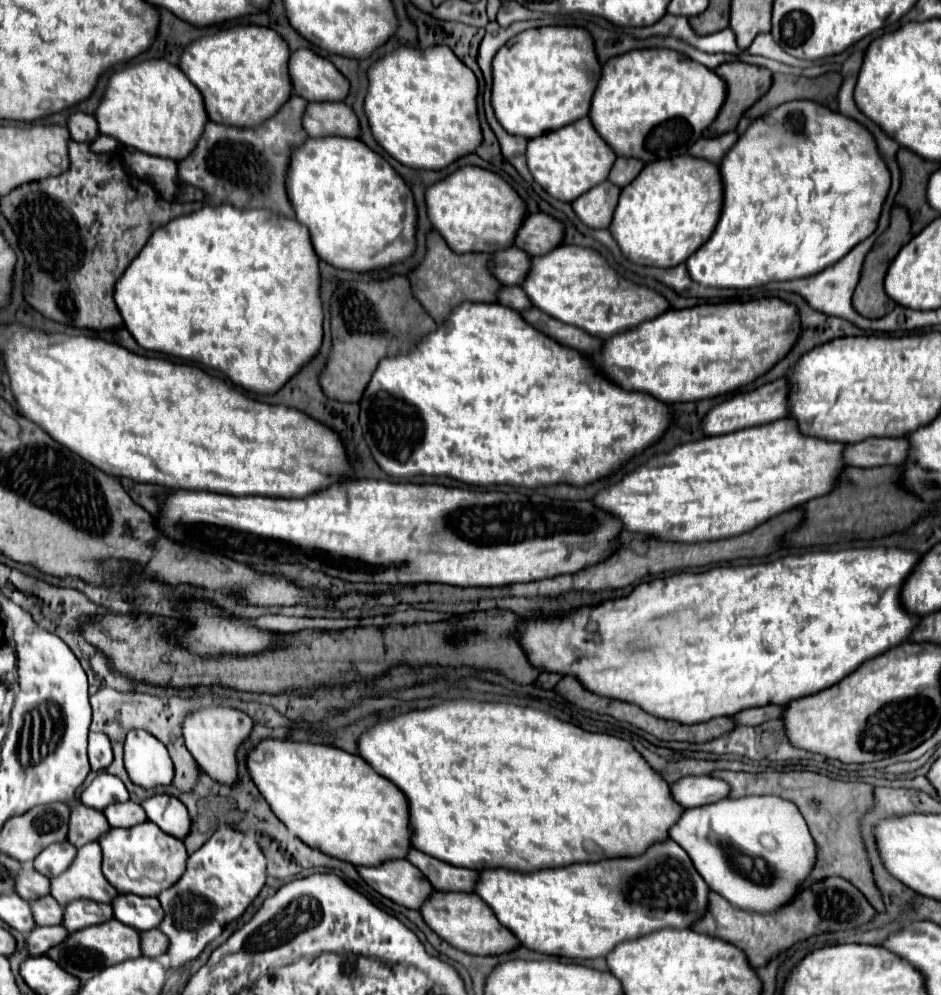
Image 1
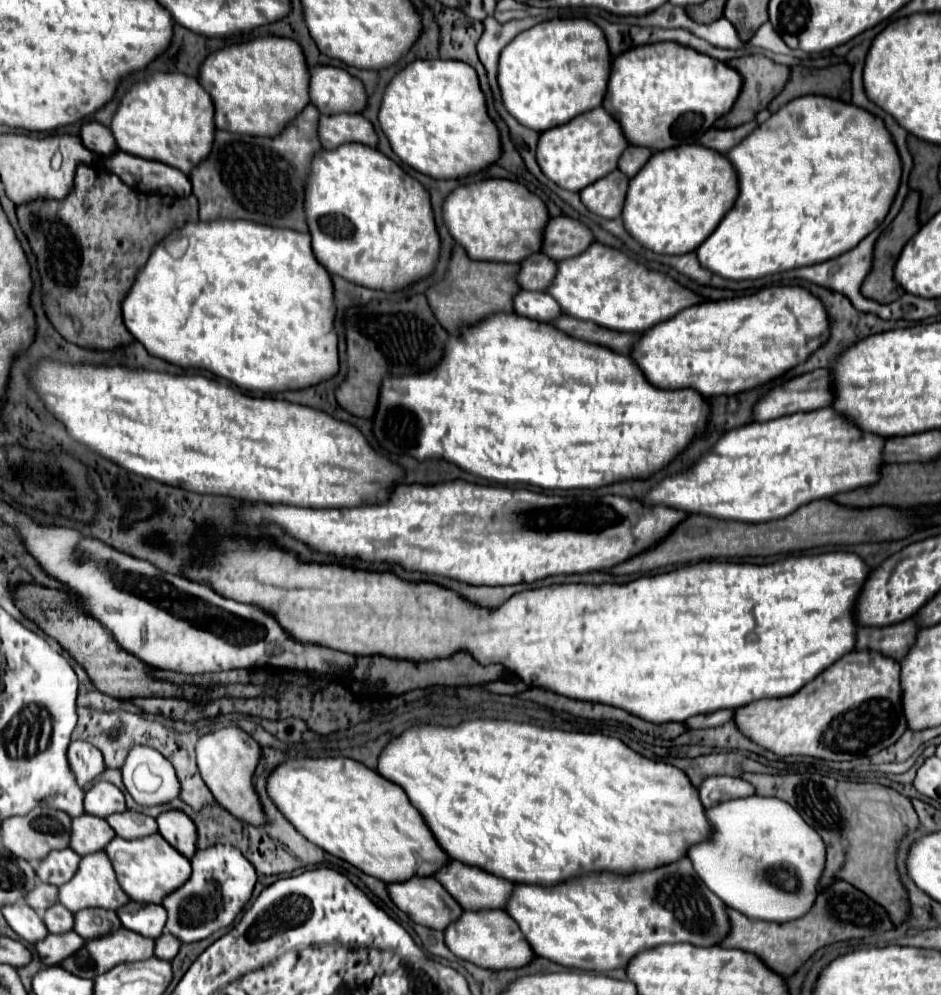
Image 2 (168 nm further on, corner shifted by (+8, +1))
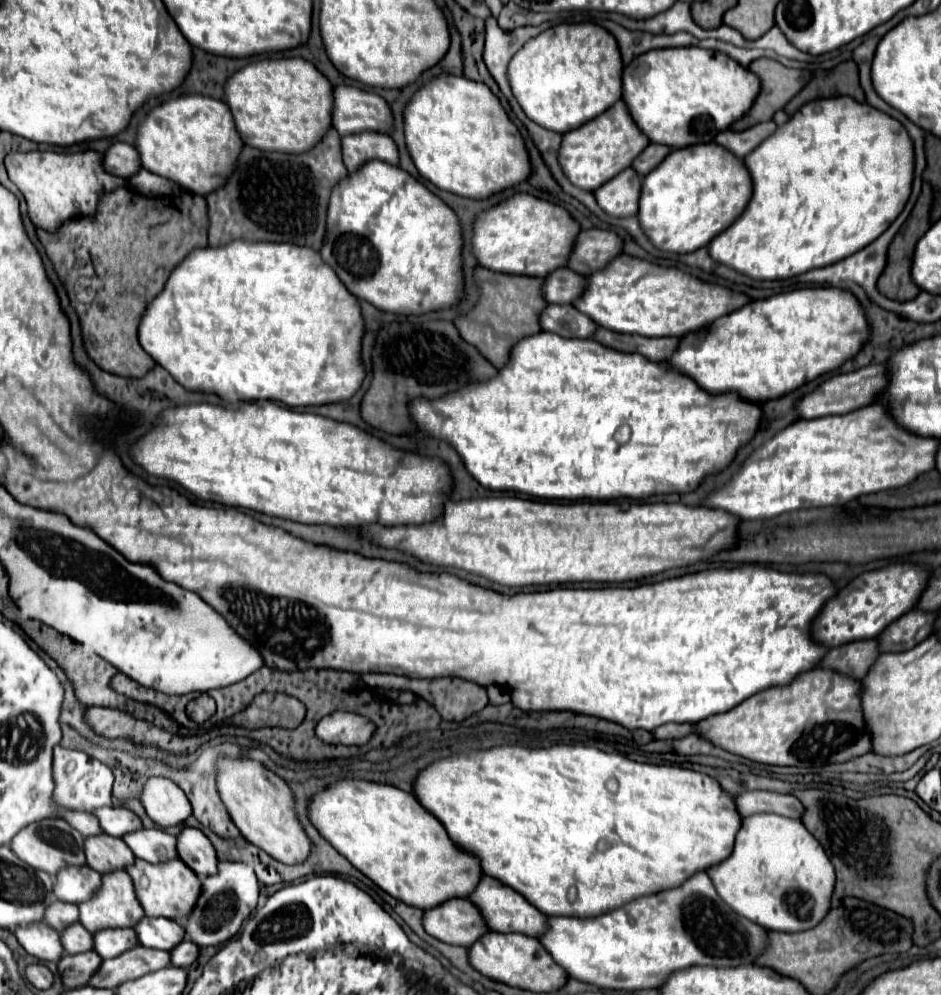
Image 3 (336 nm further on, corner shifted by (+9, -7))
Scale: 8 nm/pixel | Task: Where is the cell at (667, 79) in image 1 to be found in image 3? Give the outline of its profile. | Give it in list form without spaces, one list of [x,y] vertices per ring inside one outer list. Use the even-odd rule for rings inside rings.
[[[701,47],[653,49],[645,55],[639,55],[623,69],[623,101],[629,115],[651,143],[661,143],[671,149],[711,143],[719,131],[727,129],[733,121],[741,119],[749,111],[759,87],[761,83],[757,75],[753,75],[727,55]]]

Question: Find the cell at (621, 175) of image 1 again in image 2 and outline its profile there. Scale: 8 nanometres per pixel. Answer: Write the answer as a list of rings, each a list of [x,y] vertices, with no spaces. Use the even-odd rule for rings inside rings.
[[[630,145],[630,147],[622,153],[622,157],[620,157],[620,161],[618,161],[618,167],[620,167],[620,171],[624,171],[626,175],[634,177],[634,175],[646,165],[646,161],[650,159],[650,155],[652,155],[652,151],[650,151],[648,147]]]

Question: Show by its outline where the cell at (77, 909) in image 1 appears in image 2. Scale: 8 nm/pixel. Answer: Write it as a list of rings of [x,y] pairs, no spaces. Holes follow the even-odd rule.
[[[84,909],[76,913],[76,925],[74,931],[82,935],[84,939],[92,941],[102,935],[110,935],[112,929],[122,927],[116,911],[106,911],[106,909]]]

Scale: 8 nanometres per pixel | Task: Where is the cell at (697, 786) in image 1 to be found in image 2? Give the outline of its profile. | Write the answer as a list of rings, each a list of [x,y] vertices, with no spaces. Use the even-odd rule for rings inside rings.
[[[708,777],[698,787],[700,799],[704,807],[716,807],[718,803],[738,799],[738,797],[750,797],[756,793],[754,785],[740,777]]]

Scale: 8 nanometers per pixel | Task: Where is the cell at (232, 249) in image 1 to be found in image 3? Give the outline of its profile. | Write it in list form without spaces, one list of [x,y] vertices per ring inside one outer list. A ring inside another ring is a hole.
[[[235,239],[221,247],[205,247],[193,249],[169,275],[163,291],[145,307],[139,323],[139,343],[141,347],[159,363],[163,369],[171,373],[171,377],[191,391],[205,391],[223,397],[225,401],[281,401],[289,407],[305,407],[305,405],[323,405],[333,401],[349,399],[361,387],[365,371],[359,361],[363,337],[363,319],[359,301],[347,291],[347,287],[337,279],[335,271],[323,263],[319,253],[311,247],[297,247],[293,243],[269,243],[269,241],[243,241]]]

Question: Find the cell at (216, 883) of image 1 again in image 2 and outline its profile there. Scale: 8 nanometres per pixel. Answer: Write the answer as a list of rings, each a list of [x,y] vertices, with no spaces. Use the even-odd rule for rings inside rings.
[[[214,845],[210,849],[198,851],[192,859],[192,877],[162,903],[162,907],[168,911],[166,931],[176,935],[182,943],[210,937],[214,931],[228,927],[236,919],[236,915],[250,901],[254,883],[256,869],[236,847]]]

